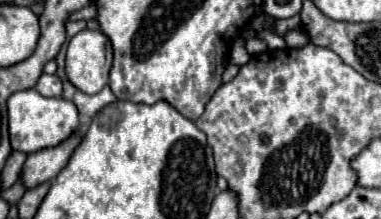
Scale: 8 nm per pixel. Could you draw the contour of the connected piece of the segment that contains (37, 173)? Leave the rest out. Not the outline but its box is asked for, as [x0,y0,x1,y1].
[21,135,79,189]

